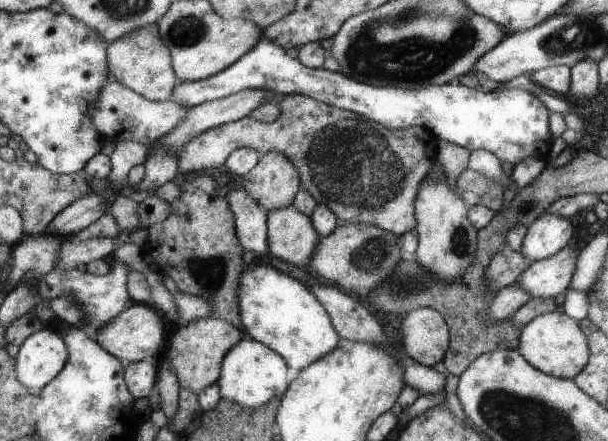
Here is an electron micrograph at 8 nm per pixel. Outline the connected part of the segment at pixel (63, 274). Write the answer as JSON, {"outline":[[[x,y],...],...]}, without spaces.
{"outline":[[[119,257],[112,258],[111,264],[109,274],[97,277],[88,274],[87,271],[81,273],[79,269],[69,269],[69,271],[53,269],[51,273],[39,278],[37,283],[39,295],[43,297],[45,303],[49,299],[58,297],[73,297],[75,301],[81,301],[83,303],[81,307],[85,307],[85,313],[89,315],[85,329],[91,332],[99,331],[105,325],[109,325],[117,315],[121,315],[129,301],[133,301],[129,290],[129,273],[133,271],[133,267],[127,265],[127,261]]]}

